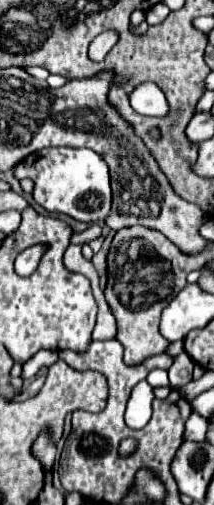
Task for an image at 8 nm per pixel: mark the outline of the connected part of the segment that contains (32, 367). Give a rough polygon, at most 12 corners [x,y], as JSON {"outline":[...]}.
{"outline":[[39,351],[23,365],[23,379],[59,359],[57,351]]}

